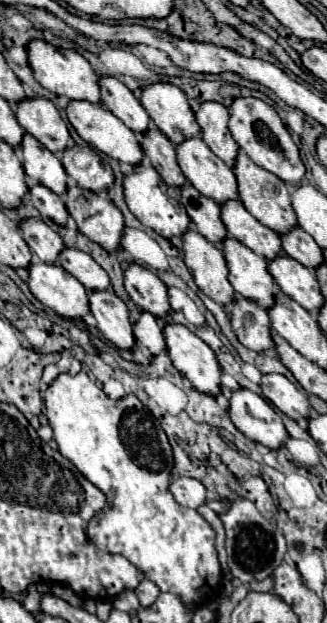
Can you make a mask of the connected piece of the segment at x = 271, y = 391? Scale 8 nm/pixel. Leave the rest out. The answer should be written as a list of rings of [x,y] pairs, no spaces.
[[[280,373],[262,375],[260,389],[262,389],[262,395],[290,419],[298,421],[298,419],[306,419],[310,415],[306,395],[300,393],[296,389],[296,385],[292,381],[288,381],[284,375],[280,375]]]

